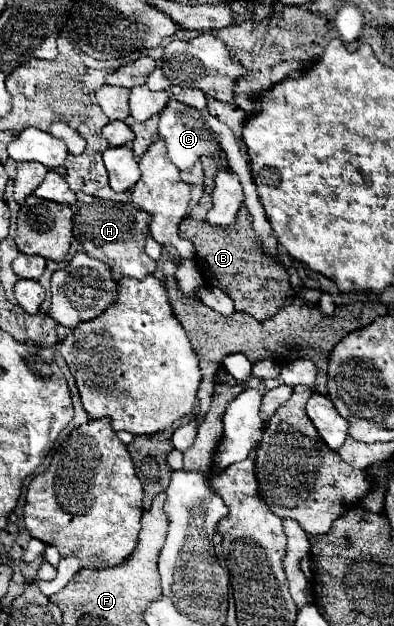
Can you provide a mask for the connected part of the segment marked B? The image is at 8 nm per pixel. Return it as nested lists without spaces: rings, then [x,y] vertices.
[[[205,162],[205,192],[199,198],[197,206],[189,210],[185,220],[179,226],[179,236],[195,244],[195,260],[203,274],[203,280],[209,288],[219,288],[231,296],[237,312],[247,312],[257,320],[271,318],[283,306],[291,304],[295,294],[291,290],[289,274],[285,266],[273,256],[265,254],[259,234],[253,230],[251,214],[245,206],[239,208],[239,216],[229,226],[213,226],[207,222],[207,212],[211,208],[211,190],[215,186],[215,168]]]

